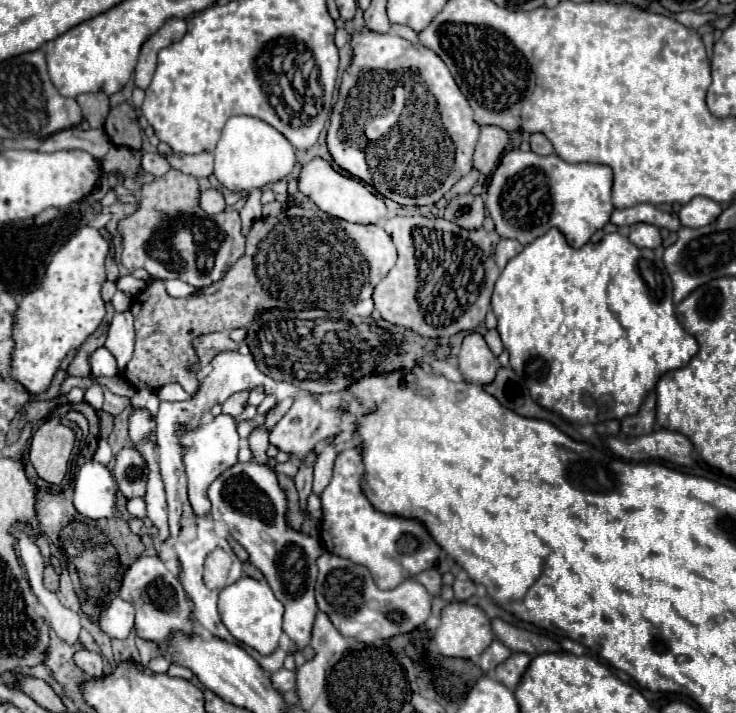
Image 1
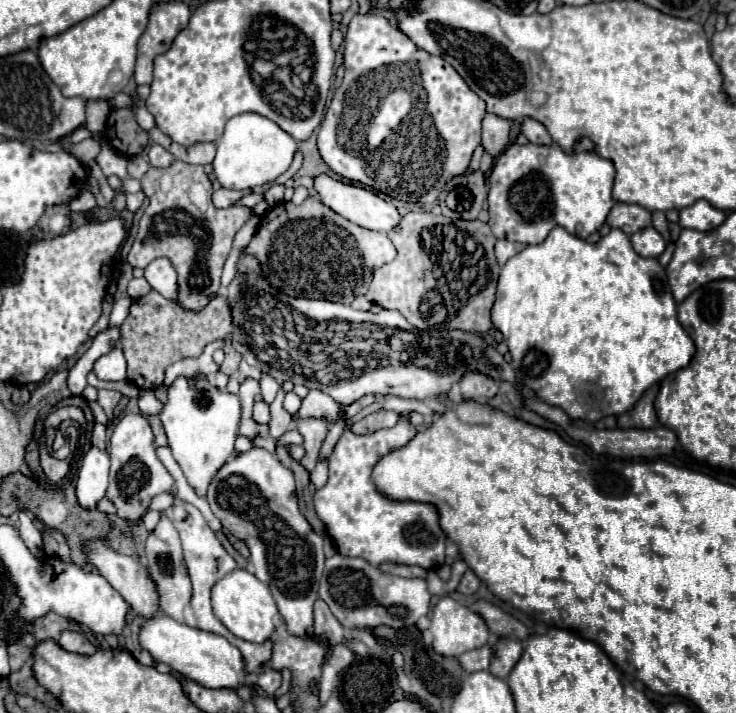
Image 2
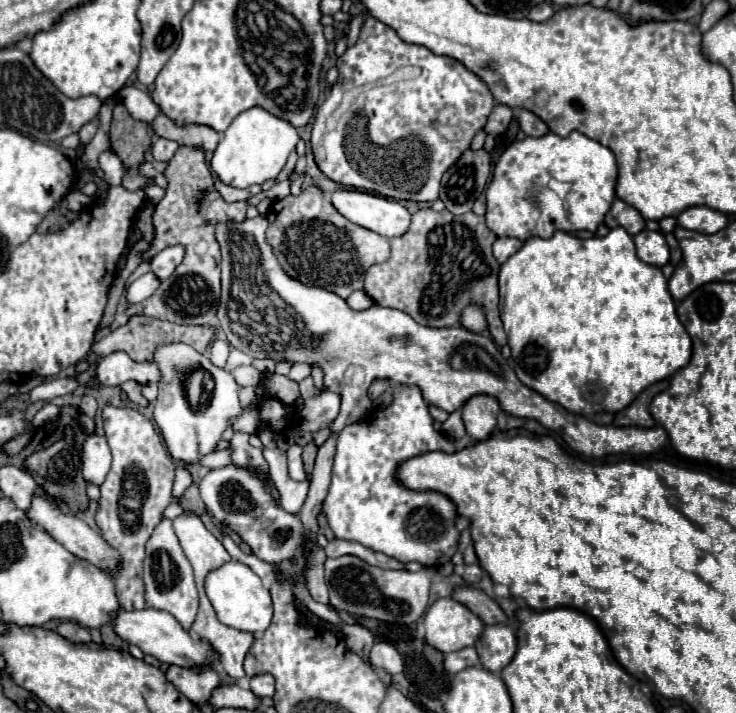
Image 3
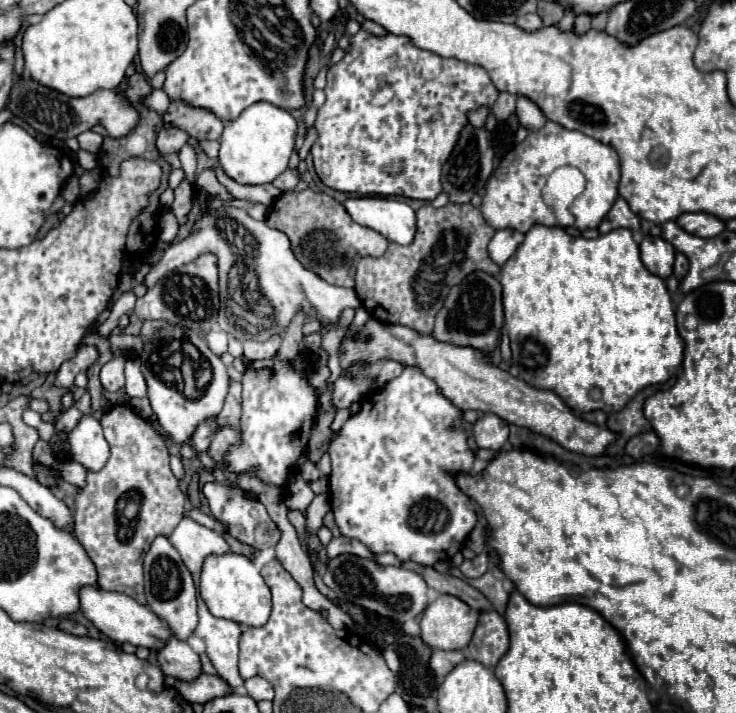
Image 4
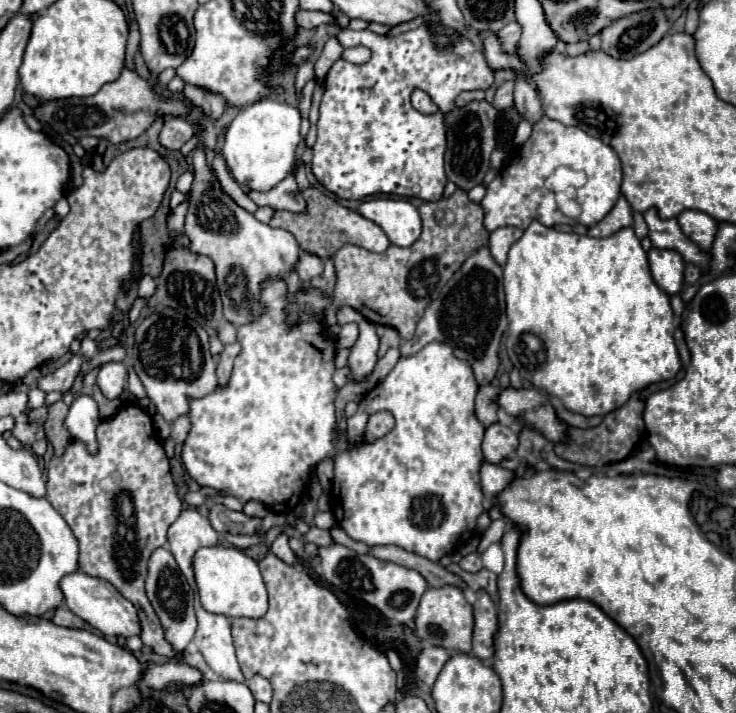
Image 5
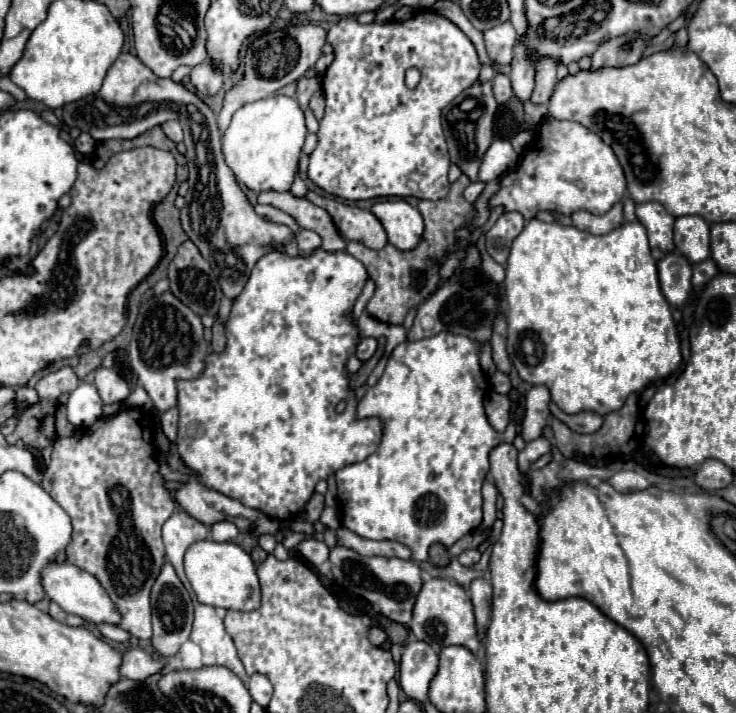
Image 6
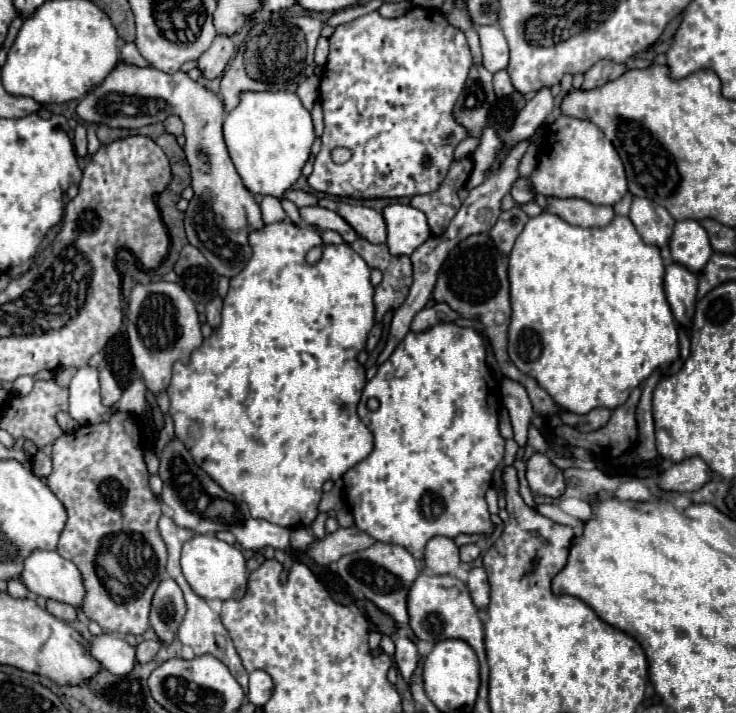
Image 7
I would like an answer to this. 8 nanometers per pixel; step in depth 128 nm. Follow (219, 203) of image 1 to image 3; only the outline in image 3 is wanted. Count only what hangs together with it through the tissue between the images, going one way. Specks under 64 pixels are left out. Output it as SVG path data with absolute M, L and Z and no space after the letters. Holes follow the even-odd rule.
M216 178L216 190L222 194L222 198L226 202L238 202L238 200L248 200L252 194L258 194L260 192L260 186L250 186L250 188L234 188L234 186L228 186L224 184L220 178Z

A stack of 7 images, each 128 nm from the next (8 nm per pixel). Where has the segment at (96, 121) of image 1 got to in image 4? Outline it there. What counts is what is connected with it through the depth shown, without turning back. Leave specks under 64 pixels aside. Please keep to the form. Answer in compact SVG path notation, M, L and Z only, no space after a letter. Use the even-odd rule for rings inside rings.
M88 130L88 132L84 132L84 134L78 136L78 142L80 142L80 148L82 150L92 152L92 154L98 154L98 150L102 146L102 136L96 134L96 132L92 132L92 130Z

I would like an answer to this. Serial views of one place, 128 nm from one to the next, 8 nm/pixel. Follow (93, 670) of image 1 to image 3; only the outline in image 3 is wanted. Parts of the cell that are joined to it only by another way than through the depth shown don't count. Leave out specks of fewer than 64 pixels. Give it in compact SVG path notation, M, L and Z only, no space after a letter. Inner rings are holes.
M62 622L56 632L60 636L64 636L66 640L72 640L72 642L90 642L90 632L88 628L76 624L76 622Z

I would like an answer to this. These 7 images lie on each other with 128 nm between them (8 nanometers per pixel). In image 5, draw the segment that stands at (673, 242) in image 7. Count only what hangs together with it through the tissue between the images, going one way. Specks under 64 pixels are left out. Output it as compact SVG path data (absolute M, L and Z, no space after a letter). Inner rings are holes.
M688 210L688 212L682 212L678 216L678 224L680 224L682 232L694 244L700 246L700 250L704 250L704 252L710 250L710 246L714 242L714 236L716 236L716 222L708 214Z

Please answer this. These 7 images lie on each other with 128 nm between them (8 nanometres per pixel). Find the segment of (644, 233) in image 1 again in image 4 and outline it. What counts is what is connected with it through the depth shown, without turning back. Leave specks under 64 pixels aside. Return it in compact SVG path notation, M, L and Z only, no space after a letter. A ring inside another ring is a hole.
M646 236L640 244L640 254L642 254L642 262L644 266L654 274L660 276L662 280L666 280L672 270L674 270L674 258L676 258L676 250L672 244L668 244L662 238L652 238Z

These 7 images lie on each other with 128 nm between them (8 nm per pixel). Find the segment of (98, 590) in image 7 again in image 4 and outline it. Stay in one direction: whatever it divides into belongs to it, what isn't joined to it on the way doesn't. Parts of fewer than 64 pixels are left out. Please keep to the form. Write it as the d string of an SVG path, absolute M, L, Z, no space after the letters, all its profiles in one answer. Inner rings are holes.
M118 404L112 410L104 412L100 418L100 424L104 428L104 438L110 444L110 458L98 472L86 474L86 486L80 488L80 492L74 496L74 512L72 512L72 534L78 538L78 542L84 546L86 554L94 562L98 570L98 584L102 588L124 592L132 596L136 602L146 604L144 598L144 576L142 576L142 562L144 554L148 552L152 540L156 536L170 536L176 524L184 516L184 502L186 494L180 490L176 476L170 470L168 458L170 452L166 448L166 442L158 434L158 430L152 426L152 422L138 416L130 406ZM126 506L136 506L134 518L124 516ZM170 636L170 640L156 650L158 666L166 676L180 676L180 680L192 680L192 676L198 676L200 670L200 658L198 654L186 644Z

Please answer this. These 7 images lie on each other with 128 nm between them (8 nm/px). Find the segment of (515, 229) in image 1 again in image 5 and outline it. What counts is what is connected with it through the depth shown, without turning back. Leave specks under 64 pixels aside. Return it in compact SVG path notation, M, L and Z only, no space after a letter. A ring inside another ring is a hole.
M542 116L534 124L532 136L526 140L526 144L488 184L486 196L482 200L484 228L488 232L500 226L516 226L524 230L532 220L538 220L544 226L566 222L566 216L562 212L556 212L556 200L546 200L546 188L544 188L544 180L550 174L554 174L558 166L582 170L588 176L588 182L580 188L580 194L576 196L578 204L582 206L582 214L578 216L576 222L584 226L592 226L600 222L612 210L612 206L620 196L620 184L622 184L620 158L600 138L594 138L576 126L564 126L558 120L550 120L548 116Z

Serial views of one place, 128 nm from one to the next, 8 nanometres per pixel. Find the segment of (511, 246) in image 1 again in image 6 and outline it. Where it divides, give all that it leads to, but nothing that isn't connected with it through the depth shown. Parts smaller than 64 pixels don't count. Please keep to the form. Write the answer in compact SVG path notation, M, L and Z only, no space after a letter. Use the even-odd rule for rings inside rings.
M506 212L488 230L488 234L486 234L486 252L498 264L506 264L508 254L510 254L510 246L512 246L514 238L522 232L524 224L526 224L526 220L520 212Z

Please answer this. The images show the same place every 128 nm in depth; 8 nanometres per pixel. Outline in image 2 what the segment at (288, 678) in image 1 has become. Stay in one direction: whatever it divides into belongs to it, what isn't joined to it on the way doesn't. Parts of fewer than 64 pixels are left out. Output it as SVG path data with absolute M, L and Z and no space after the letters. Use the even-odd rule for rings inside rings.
M264 670L260 676L258 676L258 688L264 692L264 694L268 694L268 696L272 696L278 688L280 688L280 682L282 682L282 676L276 672L276 670Z

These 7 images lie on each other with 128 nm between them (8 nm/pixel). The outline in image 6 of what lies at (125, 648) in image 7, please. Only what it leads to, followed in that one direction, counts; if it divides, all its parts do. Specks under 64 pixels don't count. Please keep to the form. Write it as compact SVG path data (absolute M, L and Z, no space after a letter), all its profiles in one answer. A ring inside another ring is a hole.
M128 648L122 654L120 674L130 680L144 680L156 672L162 670L162 662L158 662L152 654L140 650L140 648Z

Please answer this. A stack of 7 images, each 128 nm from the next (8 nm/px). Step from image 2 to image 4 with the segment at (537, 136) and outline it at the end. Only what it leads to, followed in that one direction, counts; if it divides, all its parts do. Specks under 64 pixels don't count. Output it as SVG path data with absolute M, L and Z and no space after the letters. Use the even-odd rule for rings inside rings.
M518 96L516 102L516 116L520 120L520 124L528 130L534 132L536 128L542 128L546 124L546 116L542 114L542 110L526 96Z

